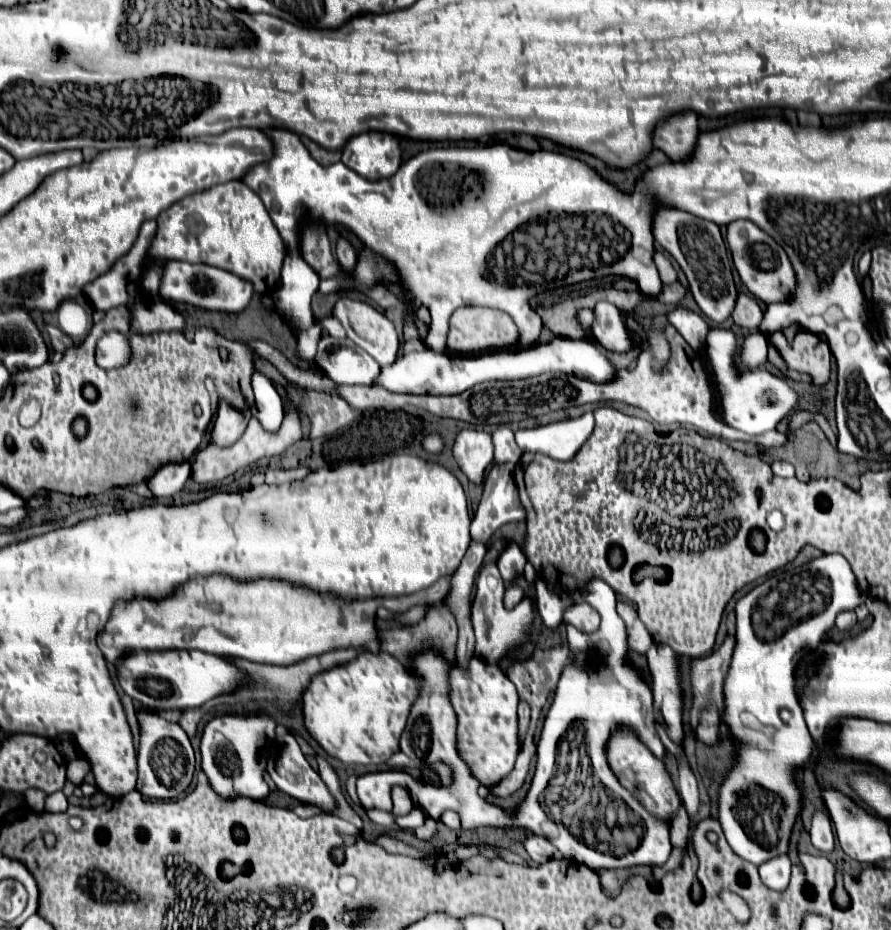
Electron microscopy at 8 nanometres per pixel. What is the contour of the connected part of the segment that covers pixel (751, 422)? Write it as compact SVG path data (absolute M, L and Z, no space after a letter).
M713 328L709 332L709 338L706 338L705 349L717 384L725 424L747 434L763 434L767 430L773 430L783 418L787 418L797 410L799 394L791 386L791 380L785 376L771 374L765 368L753 368L753 370L745 368L739 360L737 338L731 330Z

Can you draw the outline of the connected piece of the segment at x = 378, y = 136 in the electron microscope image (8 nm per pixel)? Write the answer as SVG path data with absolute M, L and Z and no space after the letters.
M365 132L349 138L343 146L341 160L367 180L391 178L401 166L399 136L389 132Z

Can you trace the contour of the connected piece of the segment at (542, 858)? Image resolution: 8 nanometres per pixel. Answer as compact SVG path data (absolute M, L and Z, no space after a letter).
M527 834L523 840L521 840L521 844L523 844L523 848L527 850L527 854L531 856L531 860L533 862L537 862L537 864L543 864L543 862L547 862L547 860L551 860L551 858L563 858L563 854L545 838L545 836L537 836L537 834Z

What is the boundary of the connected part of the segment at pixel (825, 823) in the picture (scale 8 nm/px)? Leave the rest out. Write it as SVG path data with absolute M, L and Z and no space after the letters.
M819 810L815 812L809 834L811 834L811 844L813 844L817 850L821 850L821 852L831 852L831 850L833 850L835 836L833 836L829 818L827 818L823 812L819 812Z

